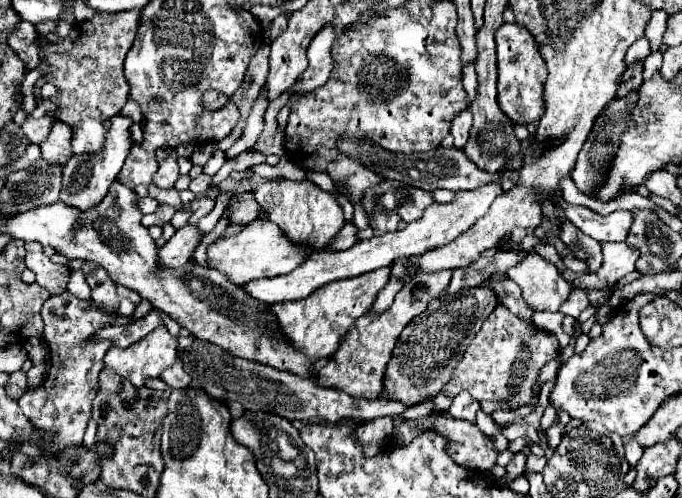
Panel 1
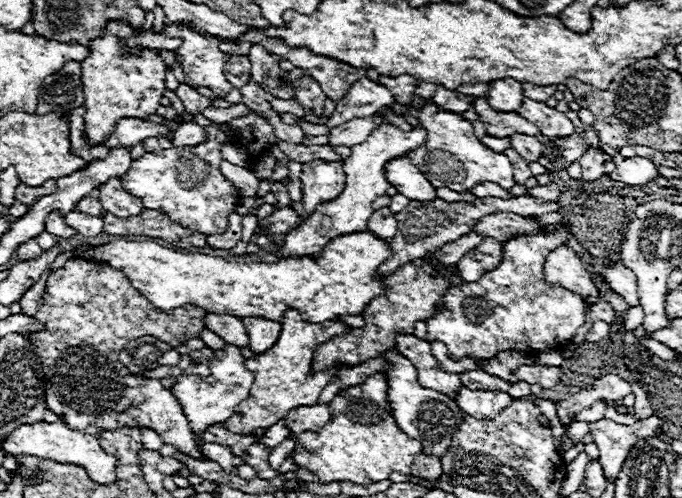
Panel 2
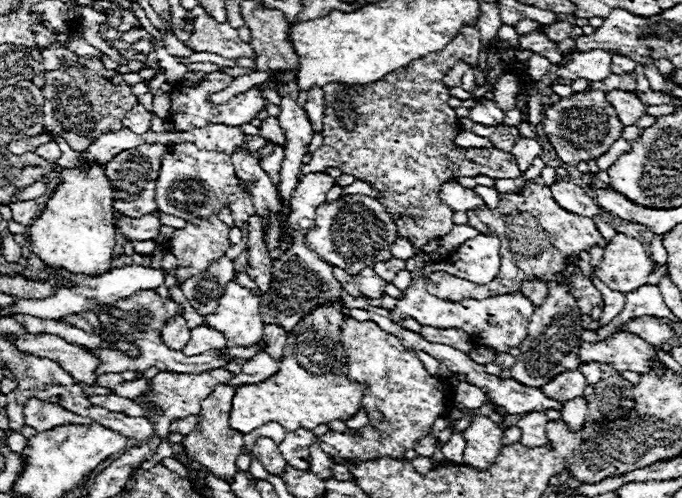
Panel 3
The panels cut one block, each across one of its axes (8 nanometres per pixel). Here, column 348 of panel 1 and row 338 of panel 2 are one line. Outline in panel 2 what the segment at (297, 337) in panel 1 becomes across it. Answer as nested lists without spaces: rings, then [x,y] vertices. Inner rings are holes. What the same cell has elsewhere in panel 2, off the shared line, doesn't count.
[[[297,310],[284,312],[281,320],[282,332],[280,332],[280,344],[272,348],[272,352],[264,352],[264,356],[248,358],[246,368],[254,374],[254,384],[252,392],[248,398],[244,398],[236,412],[232,414],[230,420],[224,422],[224,426],[232,432],[242,432],[242,434],[252,434],[256,428],[268,428],[282,420],[290,410],[298,406],[314,406],[318,402],[318,396],[322,388],[336,376],[338,368],[324,370],[320,374],[310,374],[310,364],[312,364],[312,352],[316,350],[318,344],[326,342],[328,338],[348,332],[350,328],[344,326],[338,320],[332,320],[328,324],[308,324],[302,320],[301,314]]]

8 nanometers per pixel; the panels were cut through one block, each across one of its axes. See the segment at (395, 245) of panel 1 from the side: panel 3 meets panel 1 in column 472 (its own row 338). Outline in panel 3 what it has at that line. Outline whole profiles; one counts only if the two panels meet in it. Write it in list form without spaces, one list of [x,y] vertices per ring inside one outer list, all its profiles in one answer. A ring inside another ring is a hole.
[[[202,324],[202,326],[192,328],[192,336],[190,336],[188,344],[182,348],[182,352],[186,356],[196,356],[196,354],[202,354],[212,348],[216,348],[216,350],[226,348],[226,338],[218,330]]]

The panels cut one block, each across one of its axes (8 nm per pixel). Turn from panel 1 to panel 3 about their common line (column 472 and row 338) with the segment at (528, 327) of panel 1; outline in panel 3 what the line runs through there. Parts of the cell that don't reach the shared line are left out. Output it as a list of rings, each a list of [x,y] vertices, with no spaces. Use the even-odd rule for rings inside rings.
[[[344,316],[340,342],[346,352],[348,380],[356,380],[366,386],[362,410],[368,414],[370,424],[354,432],[326,432],[318,438],[320,448],[332,458],[376,460],[380,456],[392,456],[402,460],[404,452],[414,448],[414,444],[432,430],[436,418],[448,414],[454,388],[444,378],[430,376],[412,350],[406,350],[396,336],[384,332],[372,320],[358,322]]]

